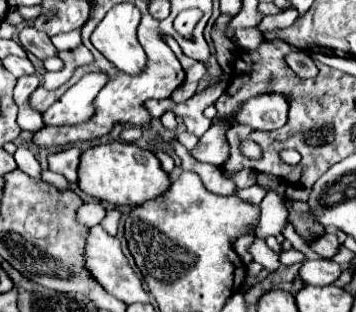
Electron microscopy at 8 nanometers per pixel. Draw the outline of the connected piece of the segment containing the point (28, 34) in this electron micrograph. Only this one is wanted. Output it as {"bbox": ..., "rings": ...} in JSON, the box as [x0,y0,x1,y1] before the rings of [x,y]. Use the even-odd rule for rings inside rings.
{"bbox":[18,26,56,60],"rings":[[[26,26],[18,32],[18,44],[22,48],[26,48],[28,54],[34,54],[40,60],[56,54],[56,48],[52,46],[50,38],[44,32],[40,32],[36,28],[30,28],[30,26]]]}

